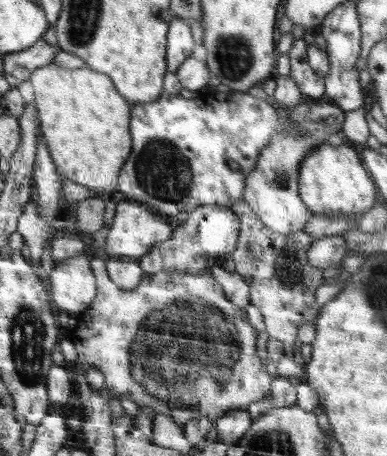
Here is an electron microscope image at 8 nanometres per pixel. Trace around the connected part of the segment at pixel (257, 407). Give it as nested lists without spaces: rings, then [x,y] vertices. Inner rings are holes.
[[[275,376],[272,379],[272,391],[261,401],[252,403],[245,411],[252,419],[257,419],[275,408],[286,408],[297,405],[294,381],[290,378]]]

